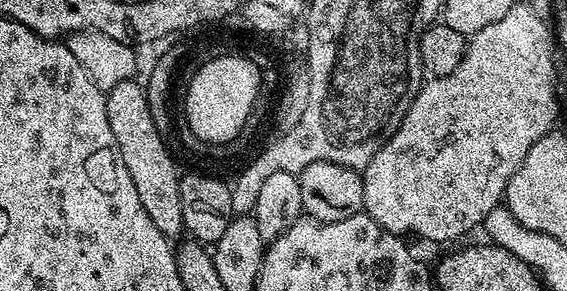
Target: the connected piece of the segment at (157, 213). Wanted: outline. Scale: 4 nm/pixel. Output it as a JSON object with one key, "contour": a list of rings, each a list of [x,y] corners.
{"contour":[[[127,77],[108,88],[105,104],[107,122],[111,124],[111,133],[115,133],[115,145],[119,145],[123,165],[127,165],[127,173],[131,173],[131,182],[135,185],[135,193],[139,193],[139,202],[143,204],[143,209],[147,209],[147,217],[151,217],[151,221],[155,221],[155,229],[159,229],[167,237],[182,234],[185,231],[185,222],[183,201],[179,201],[181,175],[177,171],[172,153],[169,152],[167,139],[155,127],[146,88],[141,83],[132,83],[132,78]]]}

